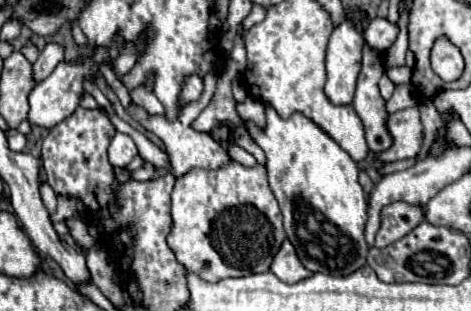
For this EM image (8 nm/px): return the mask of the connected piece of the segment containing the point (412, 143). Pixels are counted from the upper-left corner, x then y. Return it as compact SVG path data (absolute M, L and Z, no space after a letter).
M417 106L389 114L385 124L389 128L389 134L393 136L393 144L385 152L379 152L377 160L395 162L415 158L423 146L423 126Z

